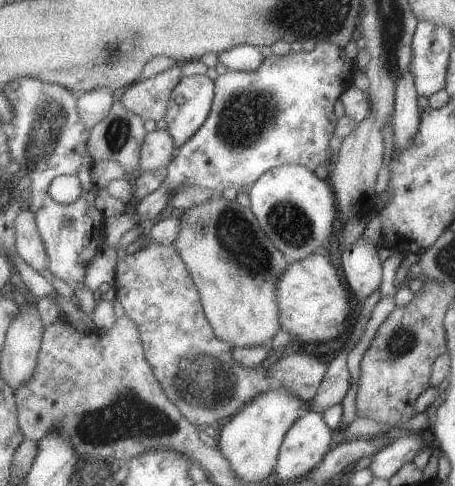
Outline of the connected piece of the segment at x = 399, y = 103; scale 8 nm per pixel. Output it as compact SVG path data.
M405 70L405 74L399 76L395 86L395 116L393 118L393 142L399 152L407 150L411 140L415 138L415 132L419 130L419 106L415 78L411 70Z

